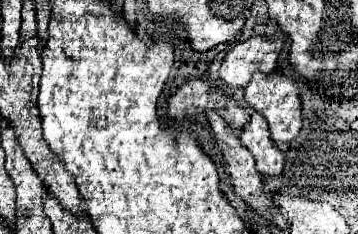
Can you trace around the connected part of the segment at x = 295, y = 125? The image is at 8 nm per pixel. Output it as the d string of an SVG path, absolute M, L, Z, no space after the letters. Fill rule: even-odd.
M255 72L249 86L245 88L243 96L245 104L251 106L255 112L263 114L265 120L269 122L269 134L273 142L291 142L299 130L301 130L301 104L299 104L299 88L293 78L283 76L283 74L261 74Z

